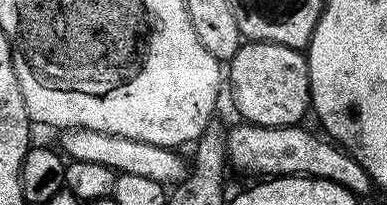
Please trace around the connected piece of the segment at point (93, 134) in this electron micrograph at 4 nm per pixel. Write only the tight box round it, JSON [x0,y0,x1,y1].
[57,129,189,187]

